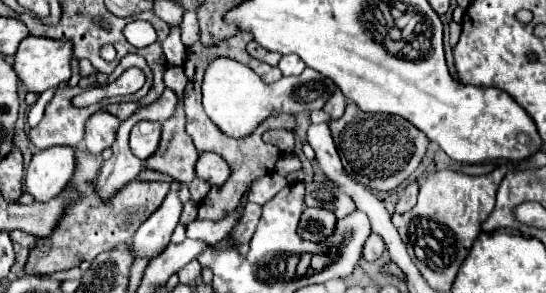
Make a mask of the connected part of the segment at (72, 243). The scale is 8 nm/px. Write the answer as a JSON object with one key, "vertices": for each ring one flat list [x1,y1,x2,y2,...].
{"vertices":[[78,149,78,167,70,185,86,187,86,199,82,199,82,203,74,203,74,207,70,207,70,211,62,217,62,223,54,235,40,239,38,247,30,251,26,273,48,275,62,269,72,269,78,267,82,259,92,261,98,253,118,247,118,243,130,243,134,231,162,205,170,191,168,183,144,183,136,179,134,183,128,183,126,189,122,189,116,199,110,201,110,205,98,203,98,197,94,195,94,183,90,179,96,179,100,165,100,155,90,155]]}

